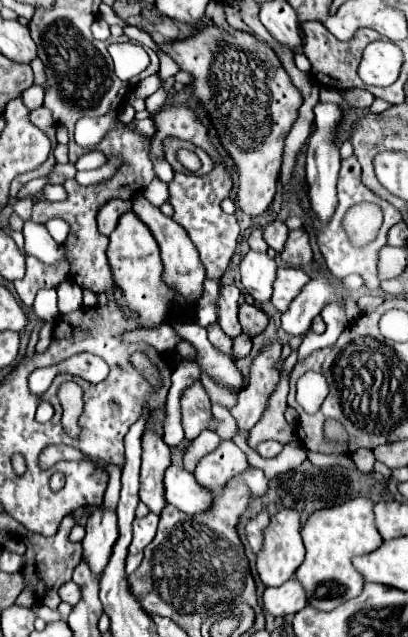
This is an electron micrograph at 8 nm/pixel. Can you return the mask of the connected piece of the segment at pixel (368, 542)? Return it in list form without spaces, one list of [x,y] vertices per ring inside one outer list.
[[[355,497],[351,501],[345,501],[337,507],[329,507],[329,509],[321,509],[321,511],[315,511],[307,523],[303,525],[301,529],[301,537],[303,537],[303,545],[305,545],[305,561],[299,565],[299,569],[295,571],[295,577],[301,581],[301,585],[305,587],[307,591],[307,601],[309,605],[313,605],[315,609],[319,611],[331,611],[335,609],[337,605],[357,597],[363,589],[363,575],[353,567],[351,559],[355,555],[365,555],[365,553],[371,553],[373,549],[377,549],[383,539],[375,527],[375,517],[373,517],[373,501],[367,499],[367,497]]]

